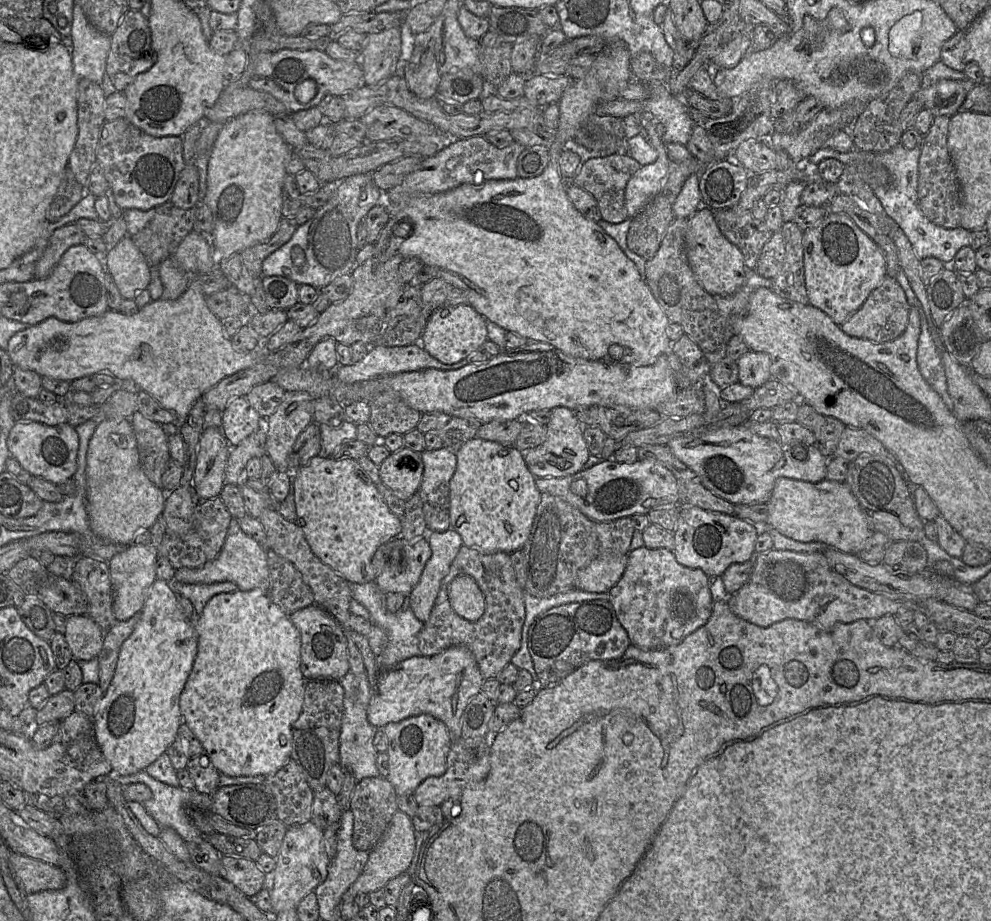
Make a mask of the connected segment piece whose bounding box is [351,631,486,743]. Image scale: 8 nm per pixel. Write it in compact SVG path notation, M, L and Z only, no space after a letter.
M351 631L351 638L361 653L365 674L371 686L371 699L367 707L367 721L379 728L398 723L408 717L429 714L447 727L453 743L461 738L461 717L468 702L486 681L478 664L466 647L453 646L433 656L415 656L392 666L384 666L371 651L368 640Z

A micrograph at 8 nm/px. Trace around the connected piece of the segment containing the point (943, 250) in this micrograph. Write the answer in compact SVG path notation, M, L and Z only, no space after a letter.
M900 143L884 153L873 153L854 149L854 156L860 163L872 166L884 166L891 175L891 181L886 186L873 189L874 195L880 200L885 213L890 216L904 231L917 257L935 257L949 266L956 253L965 246L971 246L971 231L959 226L949 229L932 223L920 210L917 198L918 161L921 145L907 149Z

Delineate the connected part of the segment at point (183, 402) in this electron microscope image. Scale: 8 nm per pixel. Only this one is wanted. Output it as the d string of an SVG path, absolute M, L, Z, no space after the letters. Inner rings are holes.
M191 276L186 291L176 300L152 300L136 314L126 315L108 309L102 315L78 322L63 322L49 317L15 333L9 339L6 352L14 367L33 370L42 377L71 382L96 373L110 373L118 381L131 379L140 390L146 391L164 408L172 411L176 423L183 423L194 402L209 388L227 376L262 362L270 353L266 339L260 339L258 345L249 352L234 350L231 339L224 332L223 322L210 311L206 303L207 296L203 293L200 276Z

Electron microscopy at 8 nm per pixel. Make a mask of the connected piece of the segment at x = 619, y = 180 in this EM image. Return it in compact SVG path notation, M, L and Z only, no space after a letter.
M625 152L603 157L585 157L575 177L568 183L574 183L596 199L603 221L618 224L627 219L624 203L627 182L640 167L641 165Z

